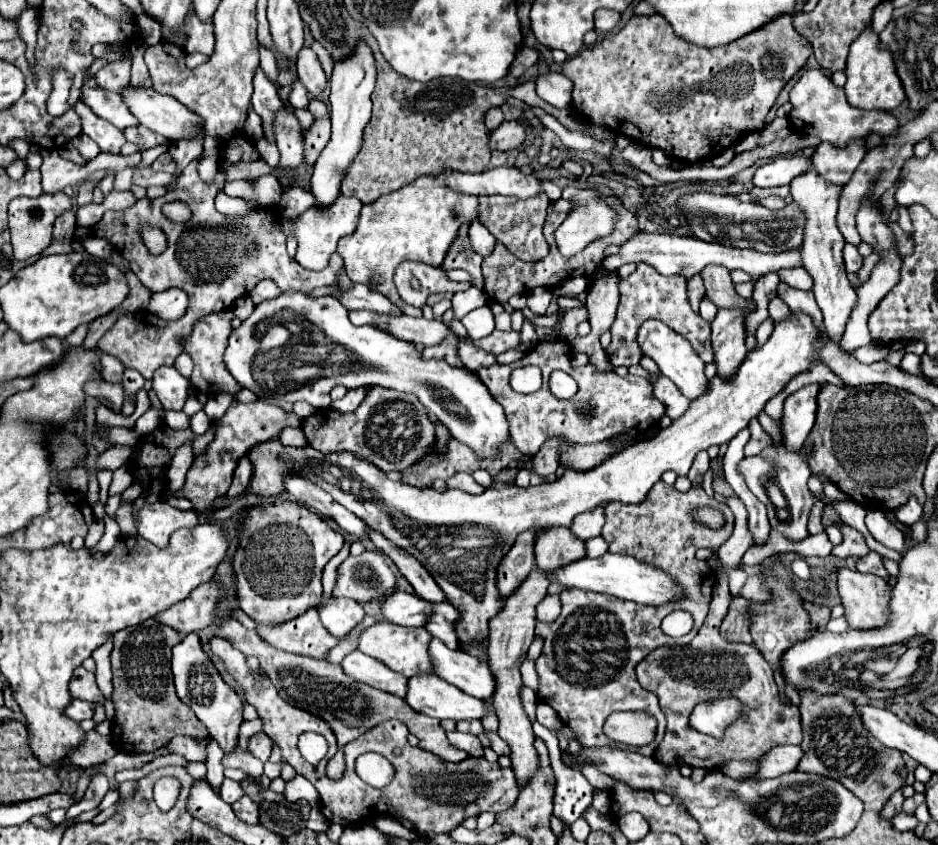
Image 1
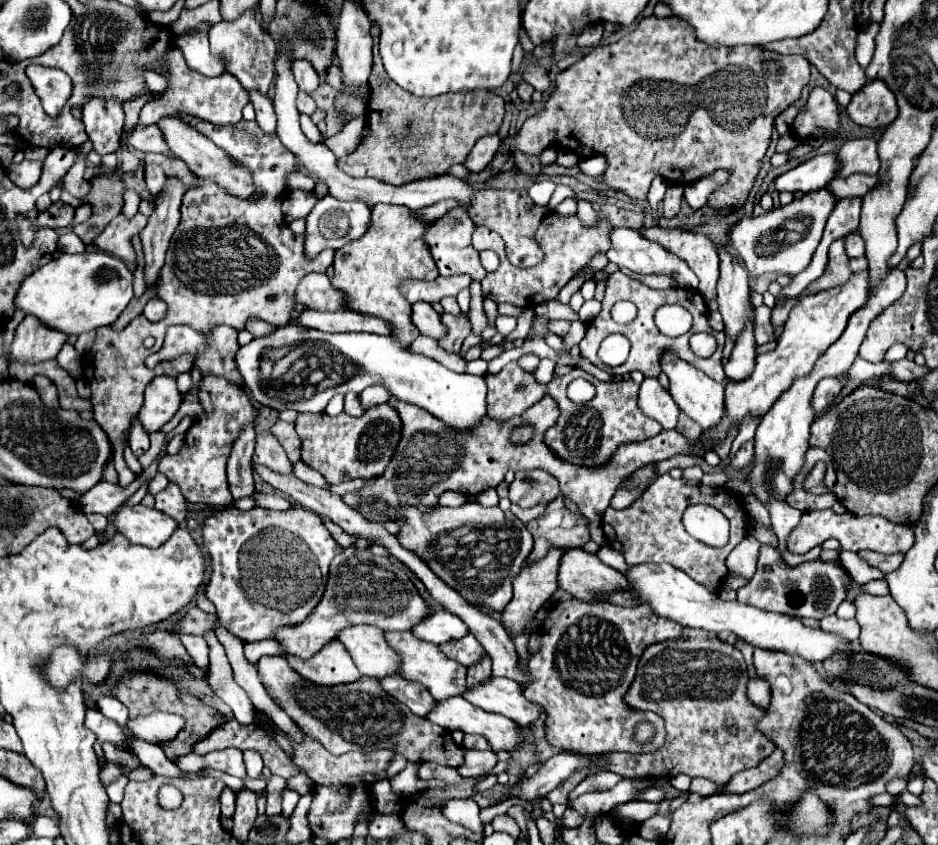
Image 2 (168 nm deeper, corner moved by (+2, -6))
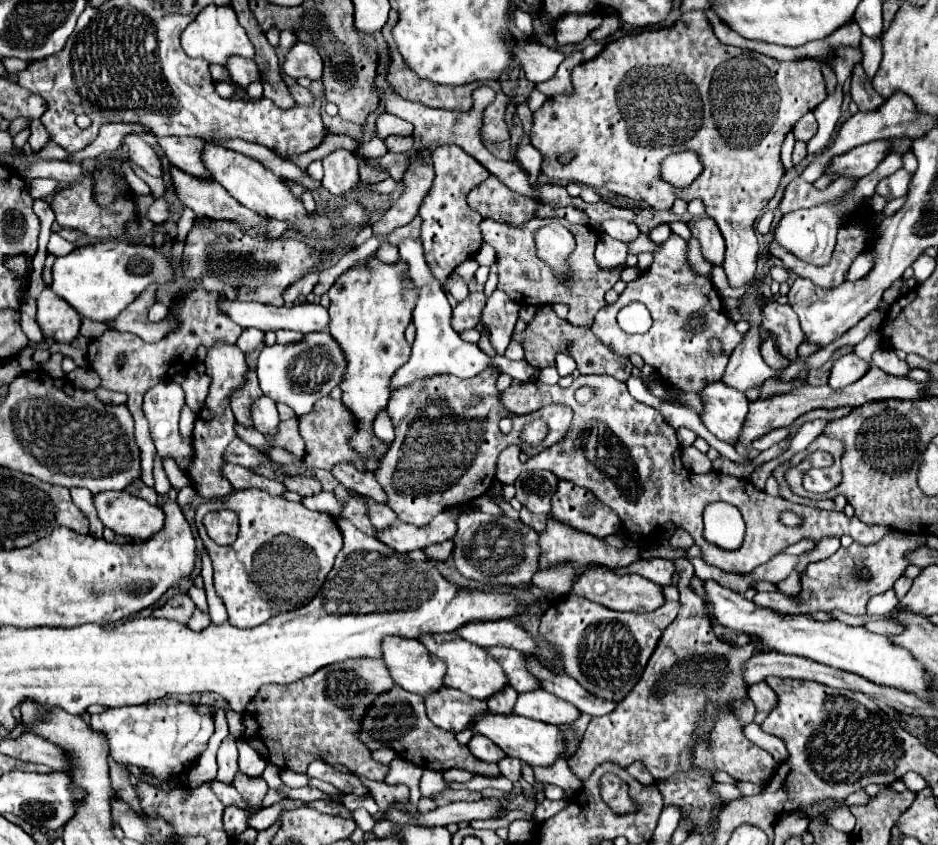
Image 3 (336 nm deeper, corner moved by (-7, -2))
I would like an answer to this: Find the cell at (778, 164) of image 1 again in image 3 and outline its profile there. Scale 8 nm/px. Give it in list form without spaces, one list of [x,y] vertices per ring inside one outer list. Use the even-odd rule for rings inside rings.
[[[876,140],[876,142],[868,142],[862,144],[842,156],[836,156],[832,160],[832,164],[826,168],[826,174],[834,174],[838,172],[840,176],[856,176],[862,178],[866,174],[870,174],[882,160],[884,156],[888,156],[892,150],[892,144],[888,140]]]

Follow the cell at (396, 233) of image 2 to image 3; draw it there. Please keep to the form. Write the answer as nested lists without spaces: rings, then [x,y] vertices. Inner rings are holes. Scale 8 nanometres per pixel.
[[[376,256],[366,260],[366,268],[350,268],[330,288],[330,336],[342,348],[346,358],[346,372],[342,376],[342,402],[356,418],[356,432],[348,438],[354,452],[364,458],[364,470],[376,472],[380,460],[388,452],[388,444],[374,436],[372,424],[376,416],[386,410],[390,400],[390,380],[394,372],[410,358],[410,344],[404,338],[404,328],[412,320],[412,310],[418,300],[414,282],[404,288],[402,272],[408,272],[406,262],[384,264]]]

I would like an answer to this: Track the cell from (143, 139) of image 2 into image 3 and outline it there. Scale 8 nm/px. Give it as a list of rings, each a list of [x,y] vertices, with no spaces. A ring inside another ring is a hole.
[[[168,136],[168,138],[158,138],[158,144],[170,158],[170,162],[182,170],[188,172],[190,176],[198,176],[202,180],[212,178],[206,172],[206,166],[202,164],[202,148],[204,140],[194,138],[194,136]]]

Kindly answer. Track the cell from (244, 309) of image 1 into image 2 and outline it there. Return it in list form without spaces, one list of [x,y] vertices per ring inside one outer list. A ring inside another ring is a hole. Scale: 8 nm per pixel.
[[[249,320],[249,324],[247,324],[247,332],[251,332],[253,336],[265,336],[265,334],[269,334],[273,328],[275,328],[275,326],[265,324],[265,320]]]

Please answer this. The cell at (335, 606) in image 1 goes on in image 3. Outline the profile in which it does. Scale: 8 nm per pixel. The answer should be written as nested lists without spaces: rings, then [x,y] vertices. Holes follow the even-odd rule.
[[[390,636],[384,640],[382,650],[384,650],[384,662],[386,662],[392,678],[404,690],[420,694],[420,696],[428,696],[430,692],[438,692],[444,688],[446,664],[442,660],[438,660],[434,654],[430,654],[428,648],[422,646],[422,642],[400,638],[400,636]]]

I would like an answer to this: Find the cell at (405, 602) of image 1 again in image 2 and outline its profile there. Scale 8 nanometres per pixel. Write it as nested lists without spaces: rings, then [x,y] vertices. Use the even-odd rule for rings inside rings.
[[[445,610],[431,612],[425,620],[417,622],[411,628],[411,632],[417,638],[421,638],[425,642],[433,642],[433,644],[449,642],[449,640],[455,640],[455,638],[469,634],[467,626],[457,616],[453,616],[451,612],[445,612]]]

